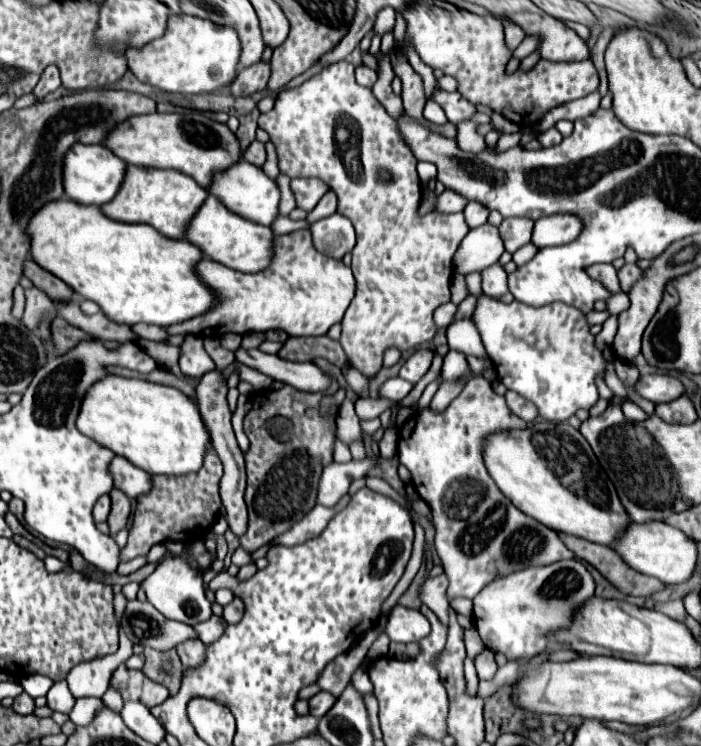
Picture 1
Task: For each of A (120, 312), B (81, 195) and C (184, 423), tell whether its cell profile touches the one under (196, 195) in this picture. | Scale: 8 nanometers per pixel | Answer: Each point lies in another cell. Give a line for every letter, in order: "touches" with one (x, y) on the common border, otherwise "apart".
A: touches (140, 223)
B: touches (118, 189)
C: apart

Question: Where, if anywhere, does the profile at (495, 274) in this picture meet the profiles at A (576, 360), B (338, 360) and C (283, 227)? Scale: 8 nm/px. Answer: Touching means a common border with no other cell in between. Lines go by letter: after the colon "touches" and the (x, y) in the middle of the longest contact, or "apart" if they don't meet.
A: touches (491, 295)
B: apart
C: apart

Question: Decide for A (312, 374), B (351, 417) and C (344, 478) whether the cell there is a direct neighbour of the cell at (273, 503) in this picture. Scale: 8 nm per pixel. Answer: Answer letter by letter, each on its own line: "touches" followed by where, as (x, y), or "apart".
A: touches (303, 390)
B: touches (335, 424)
C: touches (318, 481)

